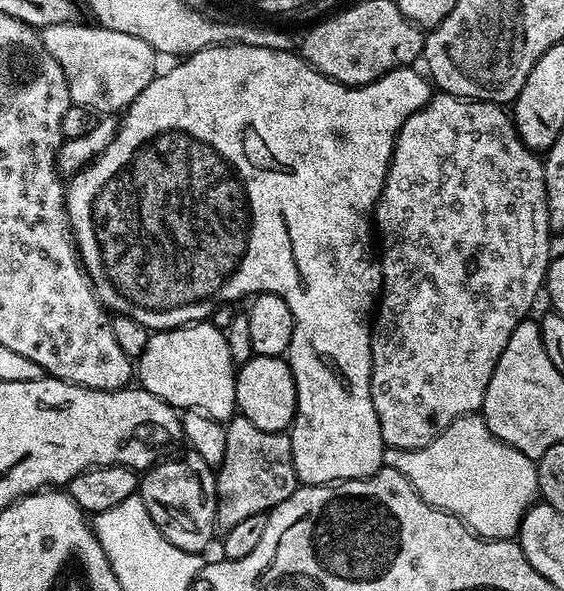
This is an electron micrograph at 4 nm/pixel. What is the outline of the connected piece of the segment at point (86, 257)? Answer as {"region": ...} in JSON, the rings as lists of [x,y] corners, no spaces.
{"region":[[[247,44],[208,46],[178,62],[181,63],[171,67],[166,74],[158,73],[151,84],[135,96],[133,103],[125,107],[120,115],[114,139],[107,144],[106,150],[84,170],[68,179],[65,207],[73,238],[77,241],[77,253],[81,255],[81,264],[93,282],[97,299],[110,315],[122,314],[143,324],[146,330],[156,332],[206,321],[222,303],[237,304],[240,298],[278,294],[287,300],[287,308],[291,308],[293,341],[299,346],[301,342],[301,370],[299,366],[299,372],[293,375],[297,389],[297,411],[293,425],[287,431],[298,483],[327,486],[331,482],[371,476],[382,469],[387,449],[379,432],[375,404],[371,404],[371,315],[375,310],[375,296],[381,292],[381,264],[375,254],[373,258],[375,230],[371,223],[389,171],[397,134],[412,114],[428,104],[431,97],[430,79],[420,69],[398,68],[388,70],[382,78],[365,86],[345,86],[323,76],[300,53],[251,48]]]}

